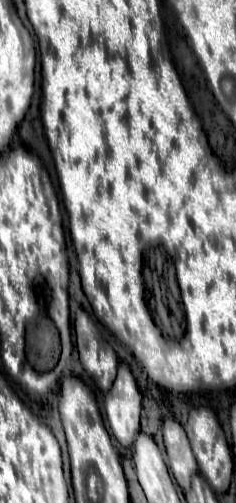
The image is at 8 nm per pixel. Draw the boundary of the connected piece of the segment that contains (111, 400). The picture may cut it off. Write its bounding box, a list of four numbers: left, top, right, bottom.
[105,364,141,448]

